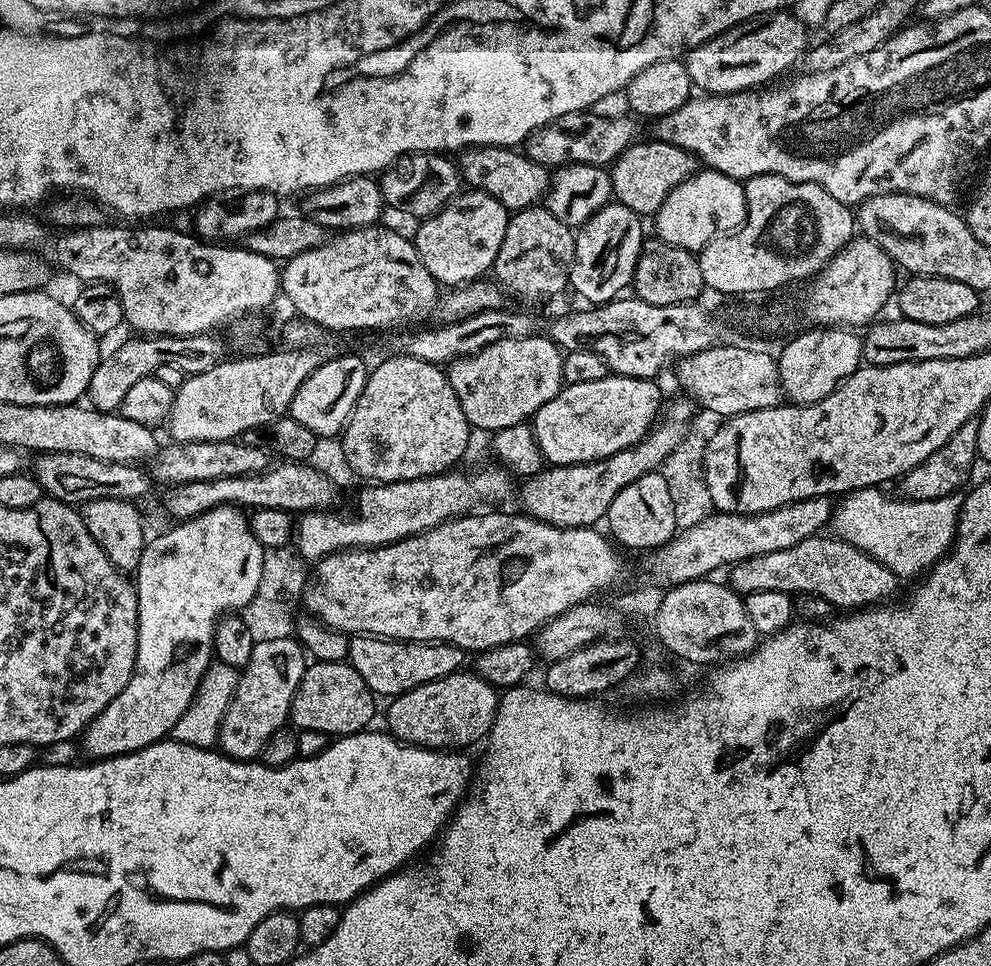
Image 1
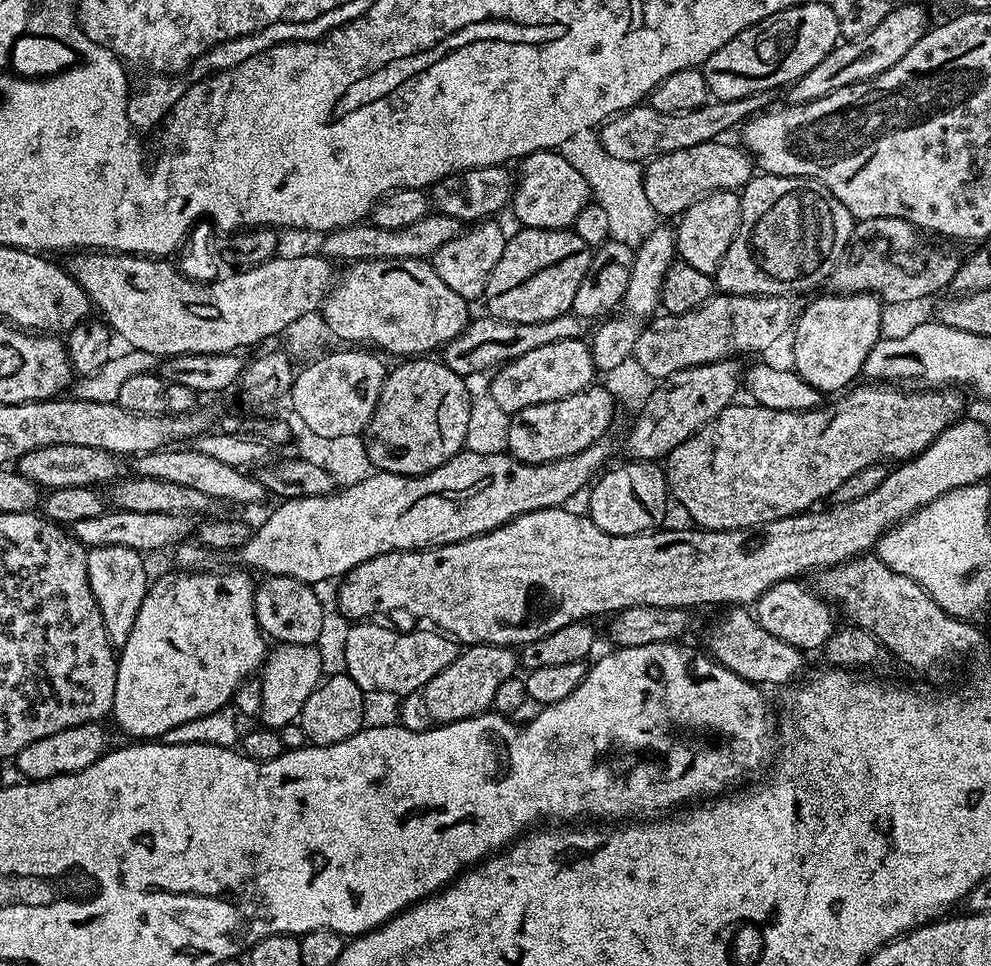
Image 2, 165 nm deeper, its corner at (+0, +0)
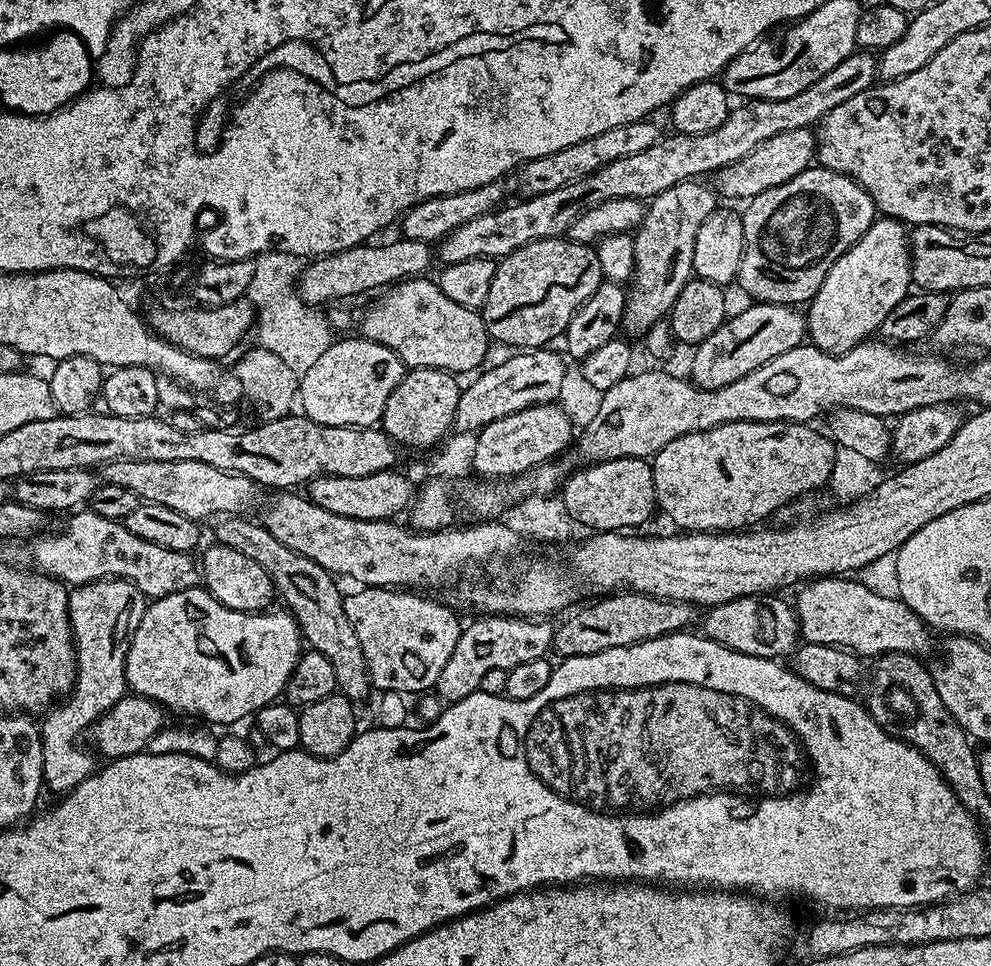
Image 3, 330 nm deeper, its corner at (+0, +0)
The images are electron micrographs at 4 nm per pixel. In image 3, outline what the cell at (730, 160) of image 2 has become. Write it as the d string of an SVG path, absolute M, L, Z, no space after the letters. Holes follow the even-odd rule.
M812 128L802 130L786 130L786 134L774 134L774 138L766 138L762 146L750 150L746 158L734 162L730 166L720 168L714 174L714 188L721 197L728 200L747 202L753 196L766 190L774 190L774 186L782 186L790 182L798 174L813 167L816 155L816 136ZM724 195L724 196L723 196Z

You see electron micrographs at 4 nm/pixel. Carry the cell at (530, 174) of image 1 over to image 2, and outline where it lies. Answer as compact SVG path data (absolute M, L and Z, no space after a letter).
M556 150L532 152L523 157L524 173L514 180L510 212L513 212L525 228L562 228L571 229L578 214L593 199L586 180L570 166Z

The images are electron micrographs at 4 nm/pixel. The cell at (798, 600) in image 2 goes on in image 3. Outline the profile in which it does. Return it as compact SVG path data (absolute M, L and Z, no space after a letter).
M839 575L816 578L805 583L800 590L796 600L794 599L794 607L796 620L800 624L801 637L807 643L847 648L848 651L856 653L861 658L867 658L867 656L879 658L892 652L902 652L920 658L932 644L933 633L924 620L918 614L914 614L914 610L910 610L910 606L906 606L903 600L895 595L883 596L882 593L859 584L856 578L841 578Z

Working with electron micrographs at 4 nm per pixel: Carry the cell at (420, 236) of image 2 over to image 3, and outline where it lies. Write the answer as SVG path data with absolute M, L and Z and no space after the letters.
M863 50L851 52L845 60L838 62L838 66L834 66L834 70L830 70L830 74L822 74L822 78L814 82L814 86L806 86L806 90L799 94L781 100L758 100L749 103L749 108L733 107L726 122L722 122L718 130L710 130L706 134L673 131L672 136L665 135L654 142L650 150L642 150L642 154L630 154L630 158L618 158L618 162L610 162L594 174L570 186L562 186L562 190L550 190L550 194L520 198L517 204L508 202L495 212L476 216L471 222L462 222L458 230L439 241L439 263L446 265L466 262L470 258L499 261L535 240L563 237L568 227L586 210L610 198L634 198L647 202L662 194L662 190L670 190L670 186L678 186L687 180L711 177L720 168L746 158L750 150L762 146L762 142L766 142L766 138L774 138L774 134L786 134L786 130L802 130L819 125L824 116L834 110L834 106L842 106L846 98L854 98L854 94L873 87L877 80L877 57Z

